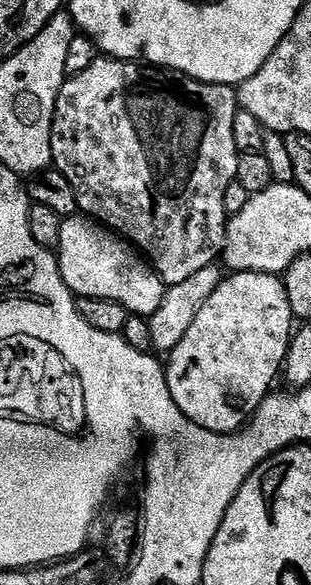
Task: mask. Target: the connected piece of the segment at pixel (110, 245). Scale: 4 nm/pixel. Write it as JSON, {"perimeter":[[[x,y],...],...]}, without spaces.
{"perimeter":[[[82,213],[64,218],[57,258],[61,277],[76,297],[113,301],[128,313],[144,317],[161,309],[168,286],[155,268],[130,243]]]}

